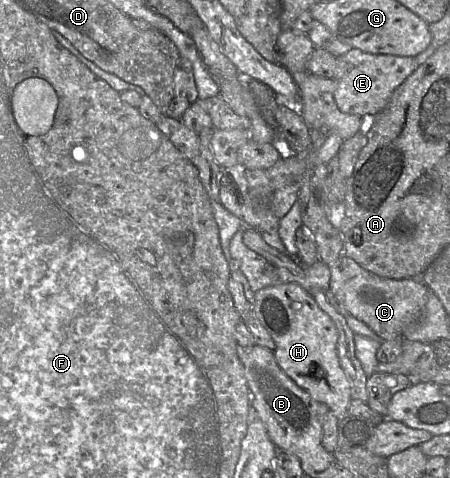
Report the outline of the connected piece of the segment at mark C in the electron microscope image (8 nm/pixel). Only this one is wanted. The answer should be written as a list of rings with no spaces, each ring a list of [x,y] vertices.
[[[344,254],[328,266],[329,290],[340,306],[364,322],[381,340],[402,339],[403,330],[421,314],[427,302],[429,289],[422,280],[379,277]]]

